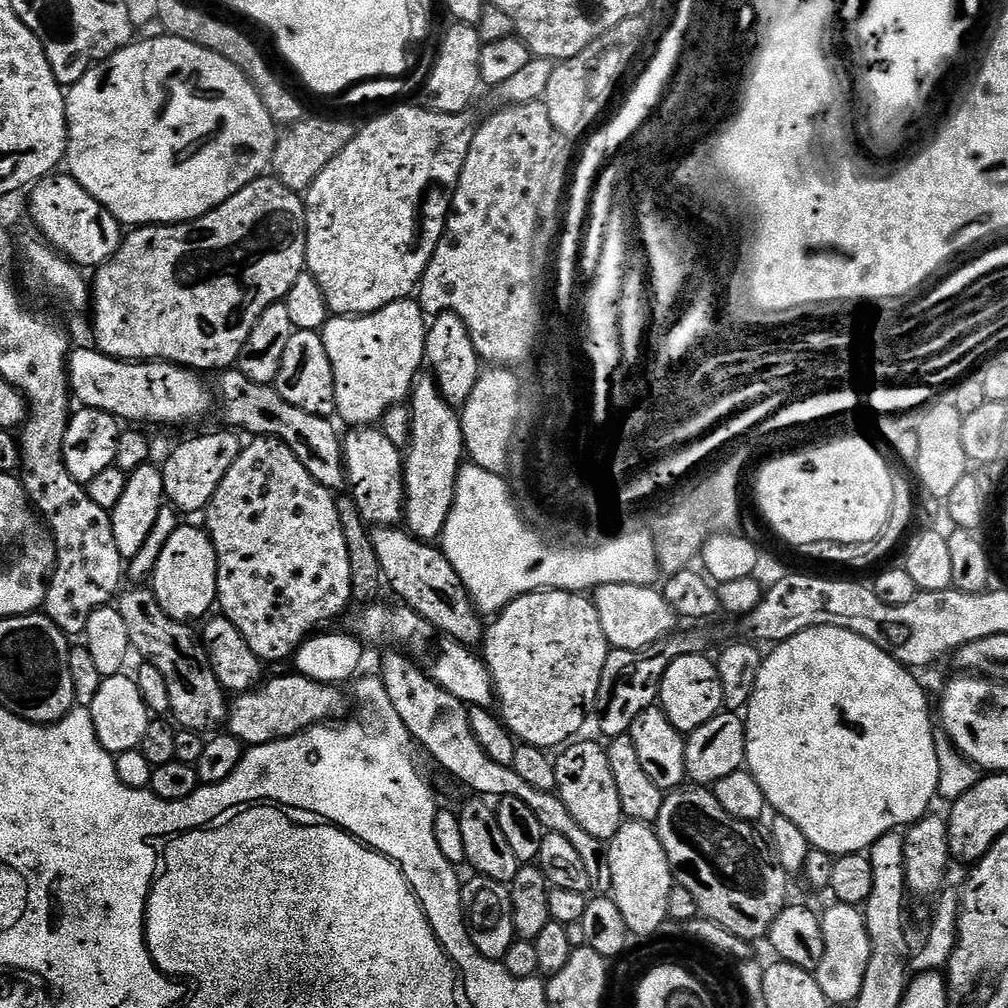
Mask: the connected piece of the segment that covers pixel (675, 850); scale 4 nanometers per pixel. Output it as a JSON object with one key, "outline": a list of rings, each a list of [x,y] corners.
{"outline":[[[684,786],[679,790],[672,790],[667,793],[662,802],[662,814],[656,819],[655,825],[656,837],[662,842],[662,850],[666,850],[666,858],[670,862],[670,870],[672,871],[673,881],[679,887],[690,890],[690,894],[694,894],[694,902],[698,902],[698,910],[700,916],[705,920],[713,920],[718,922],[718,926],[722,926],[725,930],[730,930],[730,934],[738,934],[738,938],[749,942],[763,941],[767,937],[770,926],[774,922],[774,918],[778,918],[778,914],[782,914],[782,910],[787,908],[790,903],[788,897],[788,880],[790,873],[785,870],[778,862],[776,857],[776,849],[772,847],[769,837],[759,832],[755,823],[747,820],[739,820],[730,814],[726,814],[726,810],[722,810],[722,806],[718,806],[718,798],[715,791],[709,790],[704,786]]]}

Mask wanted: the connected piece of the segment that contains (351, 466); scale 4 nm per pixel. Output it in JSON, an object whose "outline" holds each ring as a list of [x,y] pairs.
{"outline":[[[357,425],[343,435],[345,481],[361,518],[373,527],[397,527],[404,517],[404,454],[379,427]]]}

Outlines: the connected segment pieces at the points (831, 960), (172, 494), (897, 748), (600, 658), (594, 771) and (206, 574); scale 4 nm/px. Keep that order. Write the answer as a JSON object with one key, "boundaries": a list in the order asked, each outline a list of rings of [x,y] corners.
{"boundaries":[[[[835,902],[829,905],[820,916],[824,953],[814,975],[818,986],[822,986],[822,994],[826,994],[829,1005],[842,1003],[852,1006],[862,990],[862,978],[866,978],[866,966],[870,963],[870,934],[866,930],[863,911],[857,905]]],[[[227,431],[208,432],[205,436],[182,441],[169,454],[168,461],[162,464],[164,494],[167,503],[177,512],[203,513],[208,507],[210,498],[214,498],[214,490],[218,490],[218,482],[222,482],[222,478],[226,478],[226,470],[234,466],[242,447],[242,440],[239,440],[241,437],[235,431]]],[[[818,626],[794,634],[794,638],[783,640],[765,655],[758,670],[758,682],[754,682],[754,694],[746,709],[746,761],[747,771],[762,786],[762,794],[768,800],[768,808],[775,815],[790,818],[802,834],[806,834],[809,845],[823,852],[847,854],[863,853],[871,849],[878,838],[888,832],[907,829],[917,824],[923,816],[929,815],[932,799],[937,799],[939,790],[938,754],[935,753],[934,712],[928,709],[928,696],[924,688],[915,680],[913,673],[899,664],[890,654],[886,654],[874,642],[842,630],[838,626]]],[[[531,592],[512,600],[493,620],[496,621],[487,625],[482,641],[482,659],[492,679],[500,719],[519,743],[545,750],[567,745],[583,733],[580,731],[588,716],[590,720],[610,651],[595,603],[579,592]]],[[[580,738],[569,743],[559,753],[561,756],[555,757],[556,792],[566,810],[570,810],[574,822],[578,822],[578,826],[582,826],[586,834],[607,842],[614,838],[614,834],[618,834],[626,817],[622,810],[622,802],[618,799],[618,786],[614,783],[614,773],[610,770],[607,747],[603,743],[595,744],[592,740],[584,739]]],[[[181,526],[174,530],[174,534],[170,534],[170,542],[166,542],[162,555],[158,557],[158,566],[152,572],[150,591],[156,595],[156,600],[162,606],[162,610],[166,610],[170,618],[181,622],[193,622],[192,620],[200,619],[203,621],[217,603],[217,578],[216,551],[207,531],[203,527]]]]}

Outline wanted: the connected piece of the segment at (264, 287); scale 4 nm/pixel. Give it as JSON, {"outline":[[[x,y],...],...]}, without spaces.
{"outline":[[[265,174],[260,179],[250,182],[238,194],[234,194],[222,206],[210,210],[202,218],[189,220],[186,224],[149,224],[136,226],[132,232],[123,237],[118,250],[105,264],[95,269],[94,279],[90,284],[90,313],[92,312],[92,332],[96,335],[95,347],[112,356],[116,360],[125,362],[167,362],[178,364],[189,370],[200,368],[216,368],[228,370],[240,359],[240,351],[250,334],[254,330],[254,322],[270,306],[281,303],[287,296],[290,286],[303,272],[306,271],[306,214],[301,193],[291,192],[282,182]]]}

